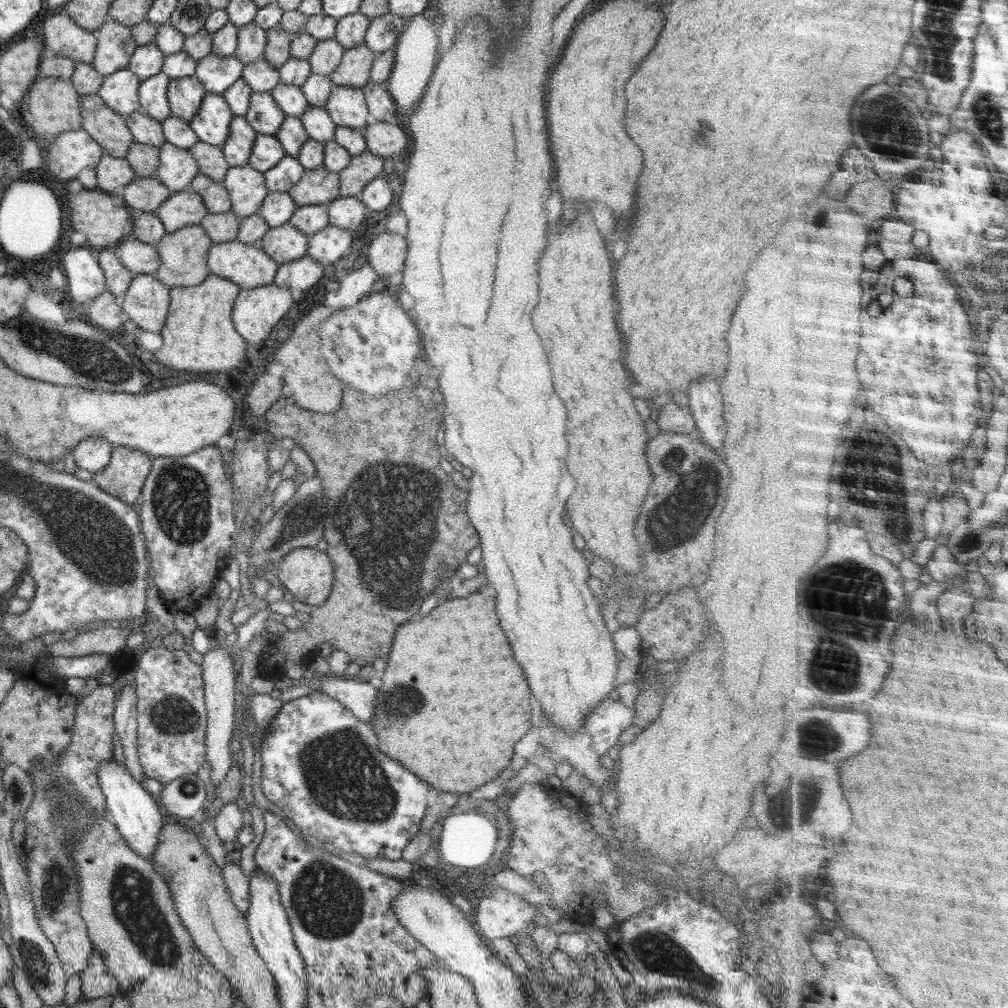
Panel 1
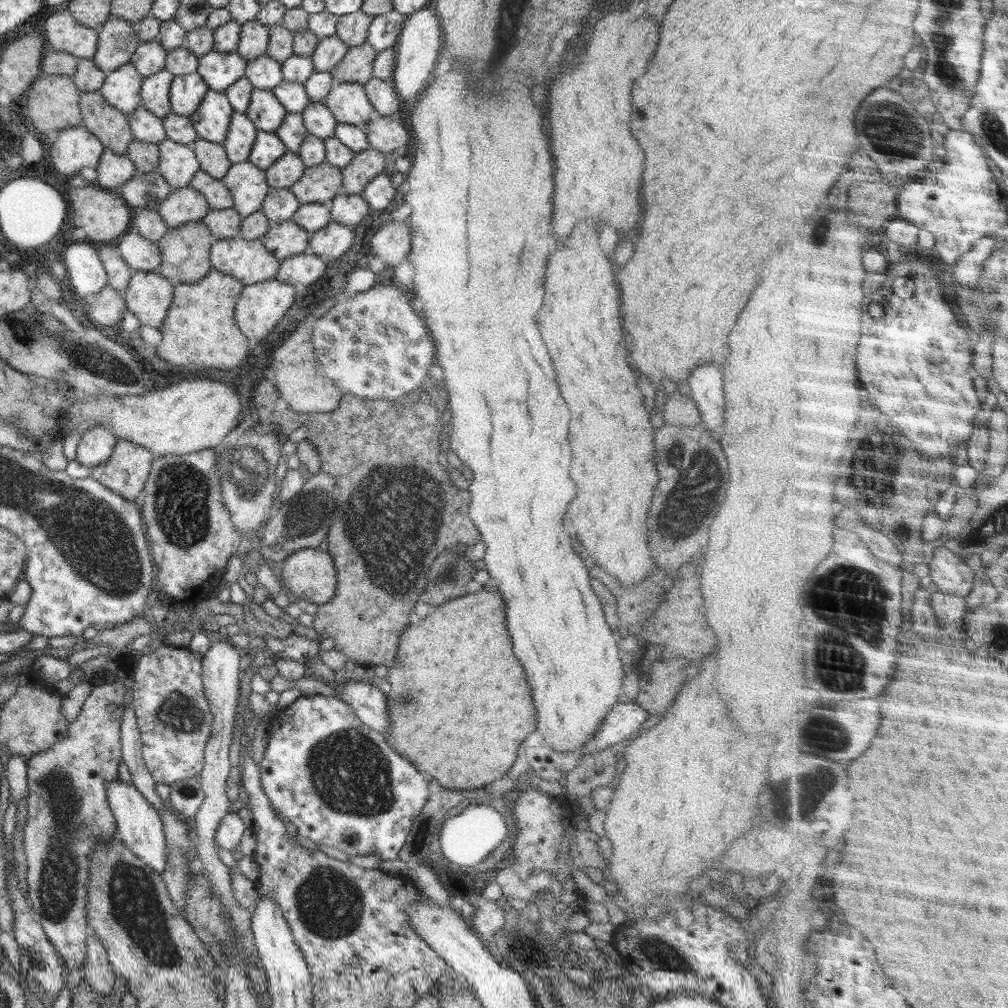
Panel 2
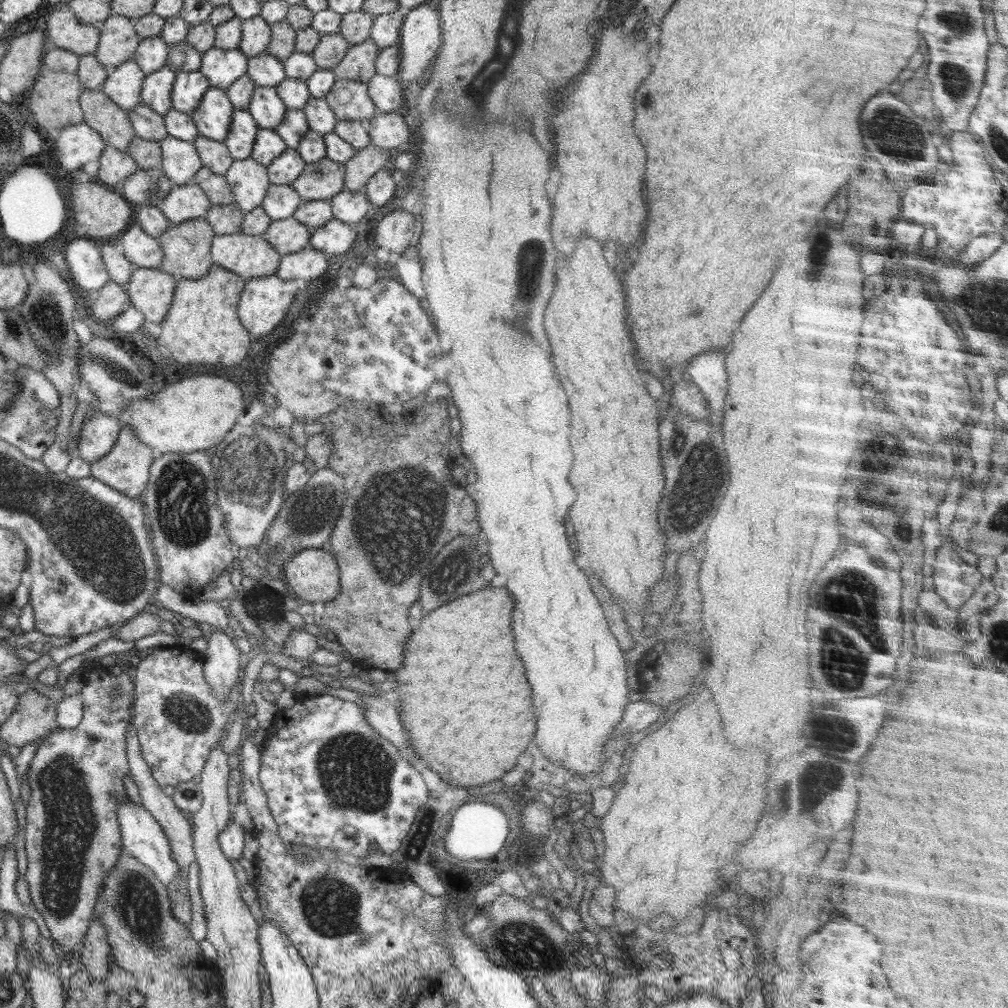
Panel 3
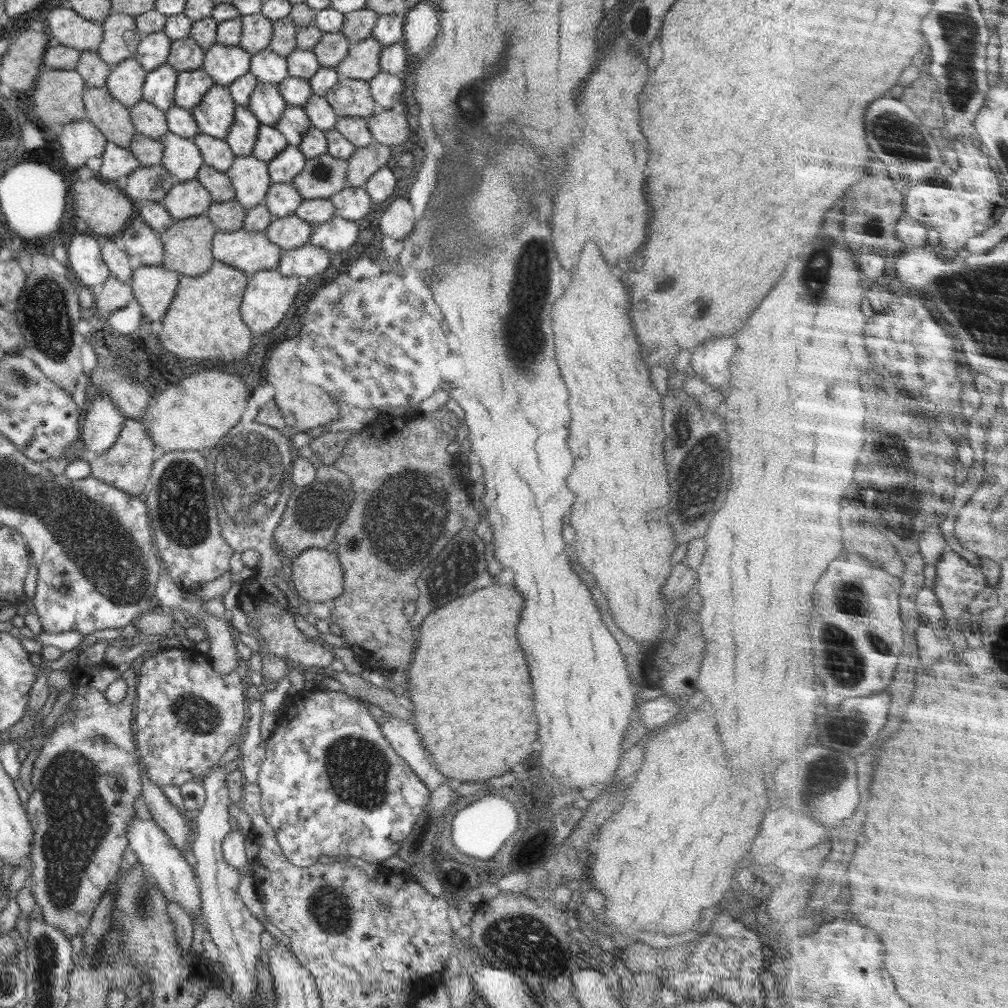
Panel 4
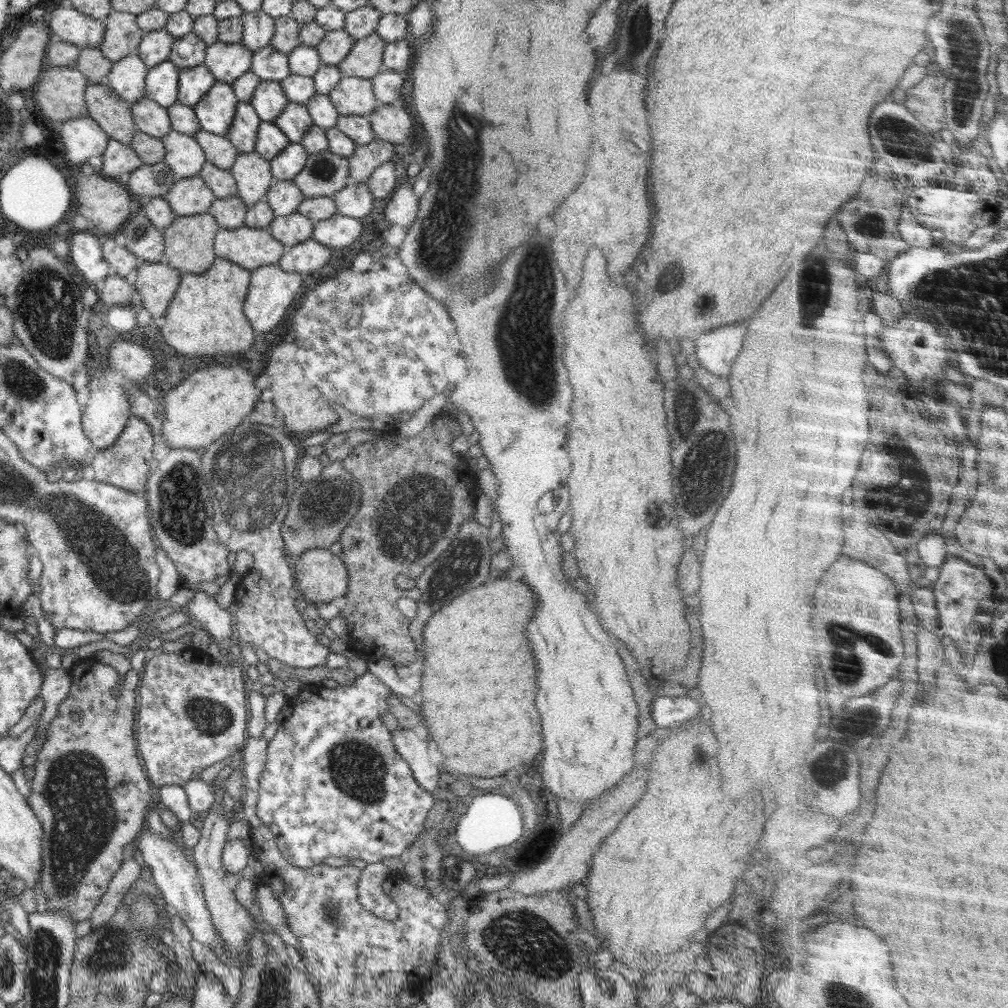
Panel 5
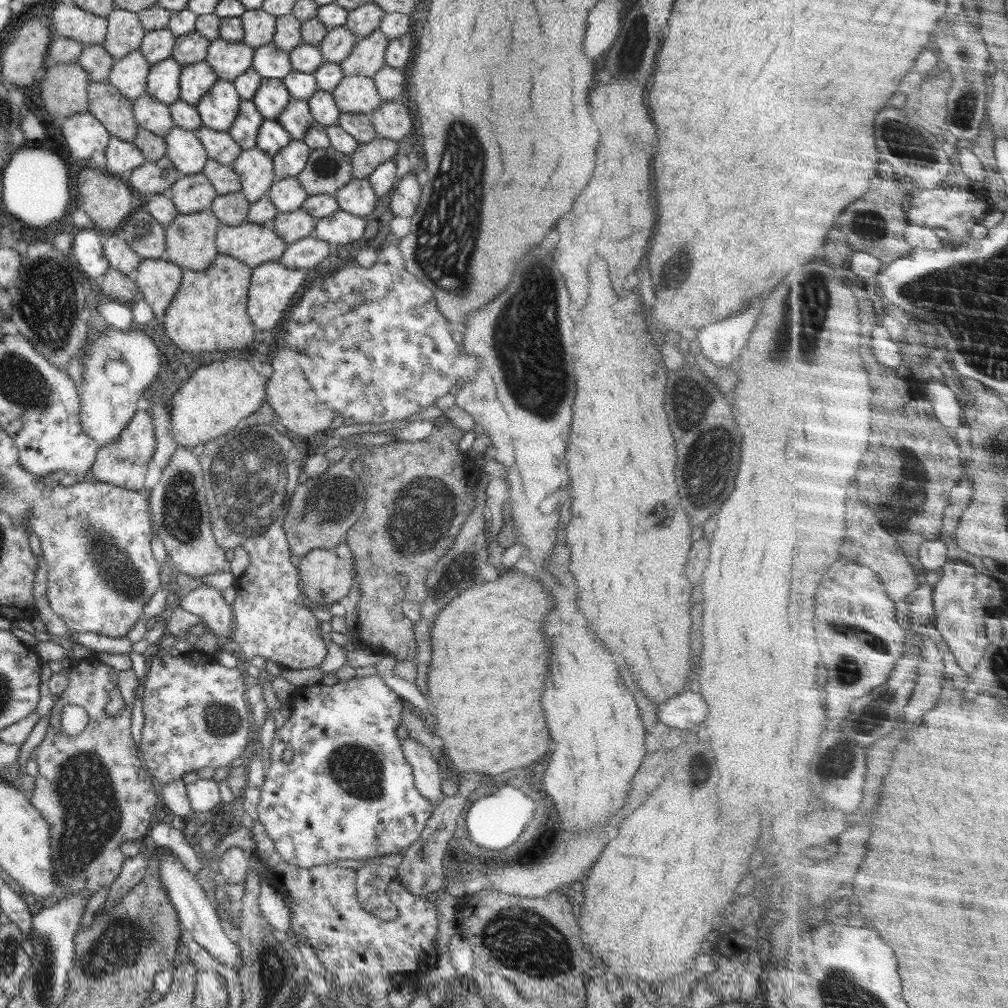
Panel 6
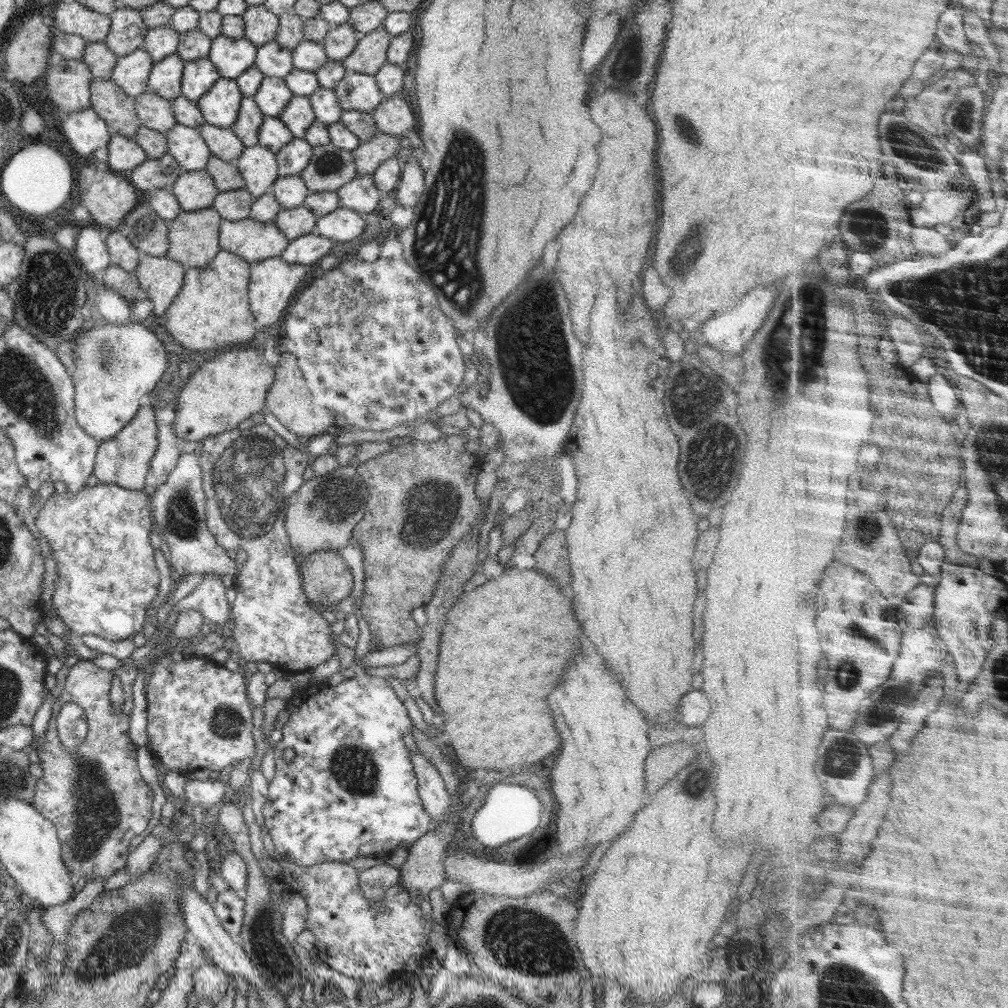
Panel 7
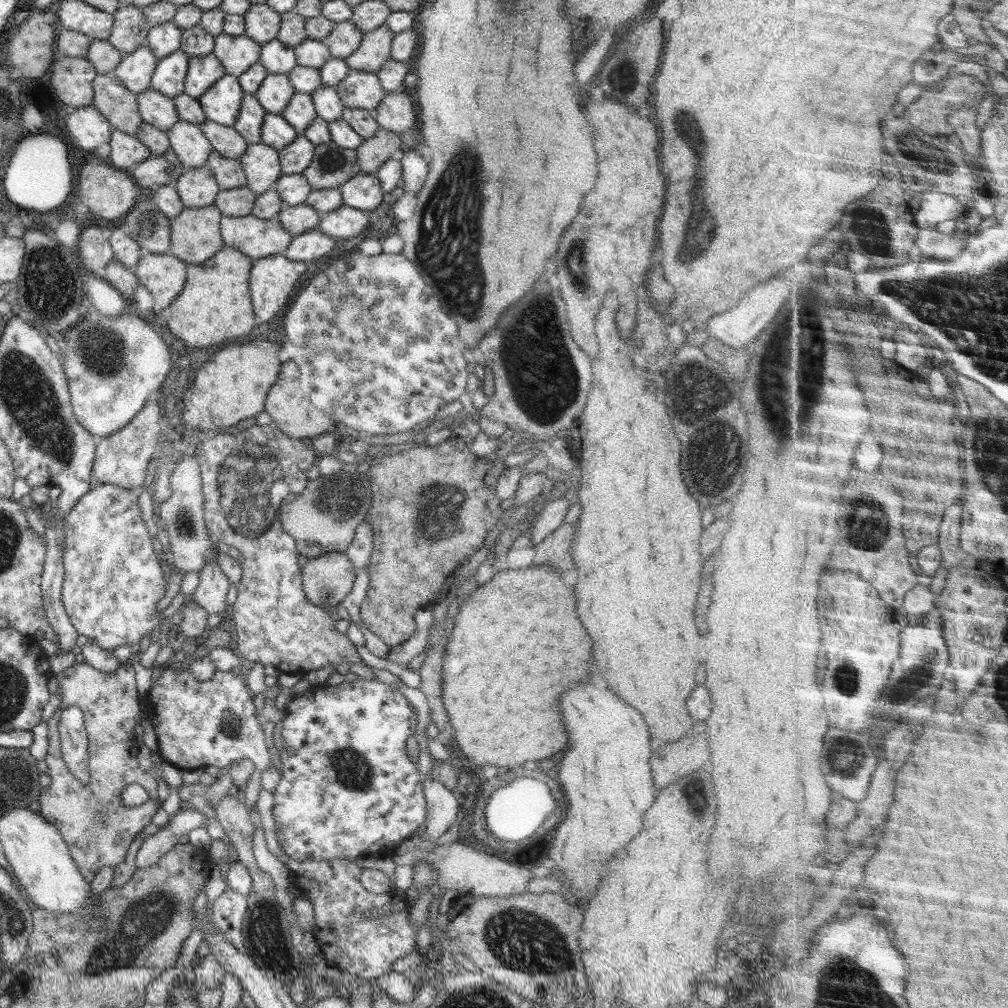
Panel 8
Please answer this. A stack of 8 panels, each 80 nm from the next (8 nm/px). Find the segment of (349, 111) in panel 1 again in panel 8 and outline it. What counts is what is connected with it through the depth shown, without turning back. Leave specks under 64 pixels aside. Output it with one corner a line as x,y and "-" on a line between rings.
350,69
346,78
341,80
335,89
346,108
362,110
375,109
387,93
376,73
356,69

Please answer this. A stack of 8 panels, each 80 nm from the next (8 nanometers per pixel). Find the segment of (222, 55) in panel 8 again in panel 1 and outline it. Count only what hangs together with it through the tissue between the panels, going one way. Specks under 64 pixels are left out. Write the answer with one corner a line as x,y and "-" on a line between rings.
210,53
197,61
194,75
204,85
207,93
222,95
242,76
244,67
245,64
235,55

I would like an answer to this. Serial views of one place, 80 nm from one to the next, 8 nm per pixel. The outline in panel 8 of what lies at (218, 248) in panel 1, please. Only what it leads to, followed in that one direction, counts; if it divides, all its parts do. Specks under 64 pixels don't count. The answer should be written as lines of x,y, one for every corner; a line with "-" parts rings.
252,214
246,217
223,216
220,230
225,246
231,246
252,259
281,254
293,239
278,218
264,220

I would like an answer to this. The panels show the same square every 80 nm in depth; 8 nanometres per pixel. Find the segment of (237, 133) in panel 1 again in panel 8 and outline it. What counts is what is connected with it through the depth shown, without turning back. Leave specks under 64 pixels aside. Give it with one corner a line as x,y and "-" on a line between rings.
243,93
241,107
233,127
248,145
259,144
263,120
266,115
267,112
254,95

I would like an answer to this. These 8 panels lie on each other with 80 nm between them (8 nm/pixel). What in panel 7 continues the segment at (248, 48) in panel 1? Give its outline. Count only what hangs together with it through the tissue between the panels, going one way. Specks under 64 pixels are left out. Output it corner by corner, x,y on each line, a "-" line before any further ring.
263,4
249,6
243,14
243,21
245,38
258,47
274,40
279,27
279,15
266,10

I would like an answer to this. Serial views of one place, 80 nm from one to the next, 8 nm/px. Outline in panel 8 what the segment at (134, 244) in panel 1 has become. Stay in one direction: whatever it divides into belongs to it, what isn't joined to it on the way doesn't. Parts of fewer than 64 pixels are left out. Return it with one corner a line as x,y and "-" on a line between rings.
154,200
138,201
123,221
123,231
135,240
143,251
156,254
168,252
171,245
171,220
158,211

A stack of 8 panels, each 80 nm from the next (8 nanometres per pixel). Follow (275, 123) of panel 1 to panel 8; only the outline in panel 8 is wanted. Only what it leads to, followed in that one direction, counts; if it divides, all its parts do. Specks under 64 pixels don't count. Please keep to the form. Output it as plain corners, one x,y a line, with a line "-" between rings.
267,74
253,95
267,113
281,114
294,93
286,74

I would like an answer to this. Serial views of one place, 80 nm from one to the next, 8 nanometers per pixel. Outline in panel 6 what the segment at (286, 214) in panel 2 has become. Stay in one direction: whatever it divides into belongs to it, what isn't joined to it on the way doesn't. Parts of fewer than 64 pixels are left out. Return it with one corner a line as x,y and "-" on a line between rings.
287,177
274,180
266,196
280,213
288,213
301,209
308,194
296,177

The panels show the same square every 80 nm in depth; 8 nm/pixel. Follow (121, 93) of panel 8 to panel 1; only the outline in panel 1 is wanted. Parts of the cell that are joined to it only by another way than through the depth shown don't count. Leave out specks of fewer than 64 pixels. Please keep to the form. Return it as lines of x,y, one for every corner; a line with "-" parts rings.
97,94
79,95
81,128
88,132
103,151
114,158
122,158
128,155
129,147
135,142
130,128
122,114
112,110

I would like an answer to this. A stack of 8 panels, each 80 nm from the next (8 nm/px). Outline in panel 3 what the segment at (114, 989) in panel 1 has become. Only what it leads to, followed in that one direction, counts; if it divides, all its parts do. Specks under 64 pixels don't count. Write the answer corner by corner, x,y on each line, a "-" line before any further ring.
94,916
83,938
83,947
80,953
84,970
96,980
105,980
109,975
111,948
107,936
103,920

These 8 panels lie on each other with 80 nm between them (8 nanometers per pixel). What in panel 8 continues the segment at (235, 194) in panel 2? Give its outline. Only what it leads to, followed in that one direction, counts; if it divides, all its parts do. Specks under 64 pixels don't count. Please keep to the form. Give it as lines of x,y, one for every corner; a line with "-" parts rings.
248,145
239,159
247,179
247,187
255,192
256,197
272,188
283,175
279,162
279,152
264,145

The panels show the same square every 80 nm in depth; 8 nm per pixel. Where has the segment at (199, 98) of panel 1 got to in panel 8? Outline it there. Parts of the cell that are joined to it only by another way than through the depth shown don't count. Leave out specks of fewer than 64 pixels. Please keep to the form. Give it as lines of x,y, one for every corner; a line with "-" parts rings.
213,52
206,56
190,56
183,93
199,99
224,75
224,67

